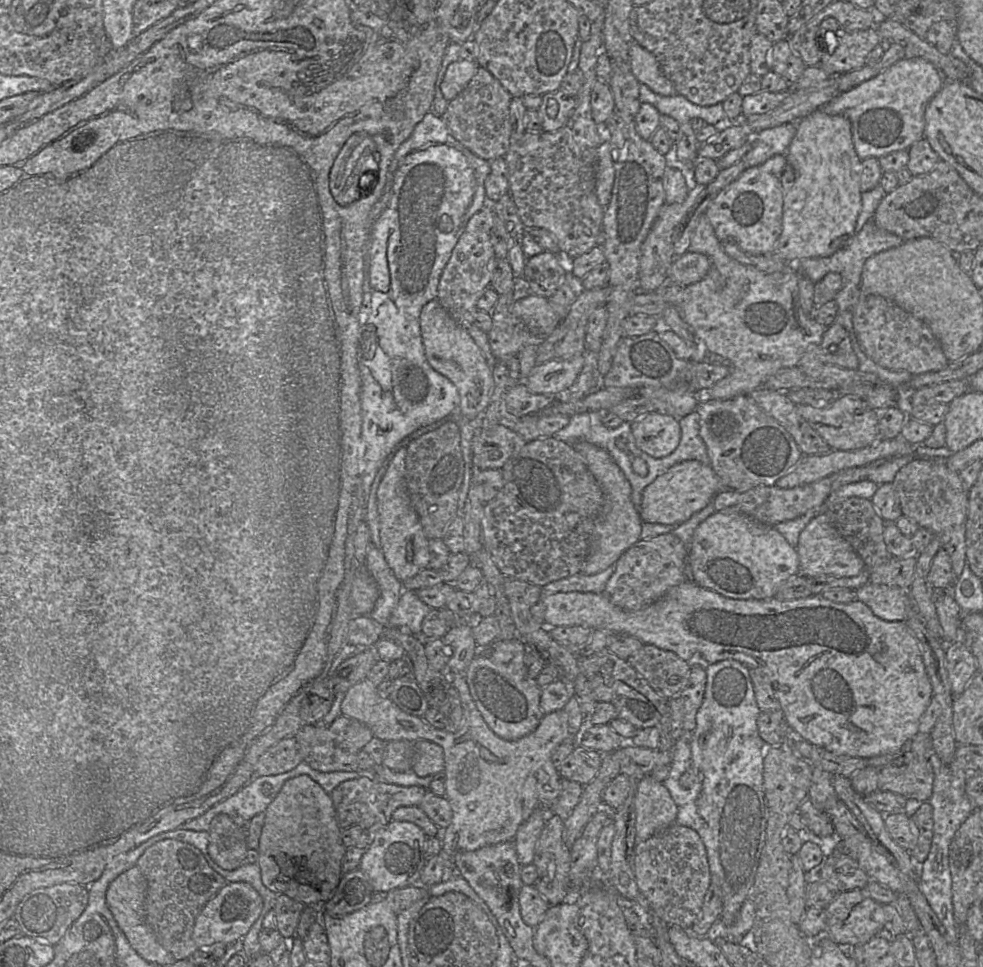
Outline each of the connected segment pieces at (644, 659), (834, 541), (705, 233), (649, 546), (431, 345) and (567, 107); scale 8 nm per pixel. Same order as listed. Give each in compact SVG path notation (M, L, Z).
M643 644L627 661L656 693L667 699L680 695L688 684L691 666L672 651Z
M826 513L816 514L809 520L798 535L795 550L798 555L799 573L805 577L818 575L852 577L865 568L862 560L832 527Z
M707 216L699 218L689 251L704 254L710 261L707 275L684 288L681 317L693 329L701 345L691 346L668 328L661 317L655 330L680 359L705 361L705 351L727 360L731 371L701 395L712 399L729 399L760 388L778 370L796 366L810 346L821 342L825 326L806 313L800 302L799 272L793 264L782 271L767 274L742 264L727 255L716 237Z
M672 532L641 537L619 556L603 594L623 610L642 610L660 599L670 588L693 581L684 572L685 557L683 542Z
M432 300L421 310L420 330L427 361L458 389L460 415L468 419L482 417L494 390L493 369L469 335L468 329L461 327L438 300Z
M561 88L542 95L537 109L545 132L556 132L563 128L575 107L575 97Z

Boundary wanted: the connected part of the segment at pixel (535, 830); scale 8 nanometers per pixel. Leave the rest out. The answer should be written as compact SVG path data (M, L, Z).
M539 806L520 825L514 842L517 858L522 866L533 862L536 843L548 819L549 812L551 811Z

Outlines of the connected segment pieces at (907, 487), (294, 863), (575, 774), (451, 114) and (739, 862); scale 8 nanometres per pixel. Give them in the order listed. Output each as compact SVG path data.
M913 458L896 472L891 484L898 499L901 515L910 518L936 536L940 547L948 555L952 573L960 572L965 561L967 490L958 472L929 459Z
M307 775L286 780L265 811L258 846L262 883L305 906L323 906L343 876L341 864L347 848L341 831L330 794Z
M576 745L572 753L558 768L558 773L562 778L585 786L596 777L602 760L602 753Z
M479 67L467 86L449 101L442 118L452 135L477 156L492 161L504 157L512 143L511 94L486 69Z
M733 659L708 663L706 669L706 686L703 702L696 713L696 727L689 734L691 747L694 784L683 788L679 783L679 768L673 761L670 773L663 781L672 799L677 805L676 824L695 830L705 848L711 874L711 882L722 892L721 913L708 932L708 937L725 937L727 930L736 921L740 909L749 897L760 863L765 844L767 812L763 792L763 757L766 745L757 730L759 707L756 703L749 669Z

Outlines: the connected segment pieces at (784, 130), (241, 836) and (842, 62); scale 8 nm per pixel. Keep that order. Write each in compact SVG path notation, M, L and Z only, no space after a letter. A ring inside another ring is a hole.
M785 123L753 133L749 141L749 150L741 161L749 168L761 165L775 155L786 155L795 133L794 123Z
M217 815L211 822L208 851L213 860L225 870L242 866L247 850L247 823L241 818Z
M832 17L822 20L815 34L820 66L828 74L842 74L862 67L868 53L881 42L876 27L846 31Z

